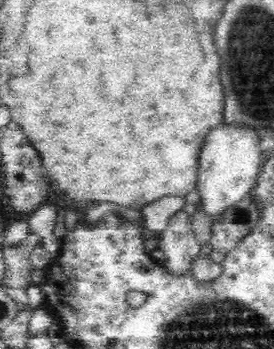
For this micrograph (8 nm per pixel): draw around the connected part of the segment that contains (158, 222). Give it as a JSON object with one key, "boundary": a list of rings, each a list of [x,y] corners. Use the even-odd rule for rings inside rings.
{"boundary":[[[166,195],[142,206],[145,227],[152,232],[161,233],[168,225],[168,219],[186,205],[186,195]]]}

